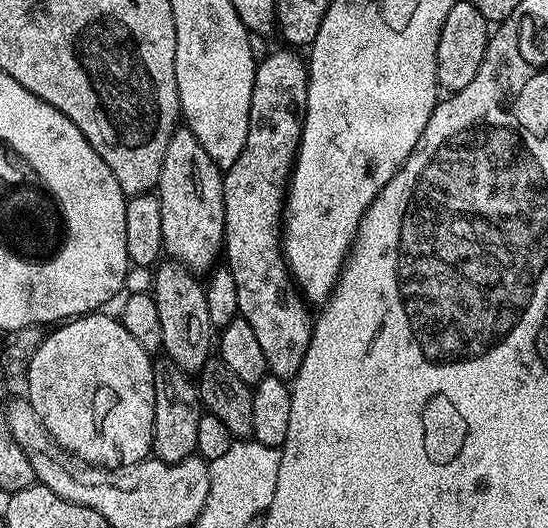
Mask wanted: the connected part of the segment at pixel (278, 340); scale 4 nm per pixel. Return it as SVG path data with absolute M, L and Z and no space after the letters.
M281 47L275 53L270 53L266 58L257 62L254 71L254 86L252 87L252 107L250 108L250 126L248 127L248 139L244 139L244 151L240 151L240 159L232 163L232 167L225 170L222 179L222 194L224 195L224 265L230 268L230 277L234 280L234 297L238 300L237 312L252 327L252 332L256 335L256 340L260 342L260 348L264 350L264 359L269 376L279 377L287 383L293 382L295 375L300 371L300 363L304 363L304 355L308 351L310 342L310 330L312 328L312 313L298 286L294 284L294 279L290 275L290 268L286 266L286 259L282 255L282 214L286 204L286 186L290 176L290 170L294 168L294 154L298 151L298 144L302 138L302 118L306 116L306 96L308 95L308 65L301 52L290 47Z

